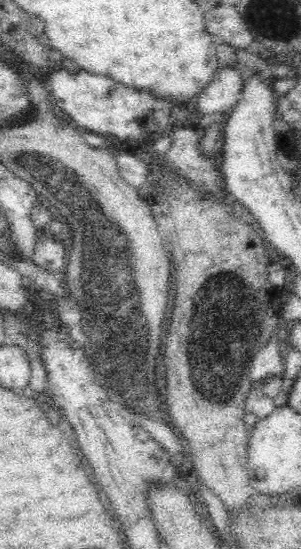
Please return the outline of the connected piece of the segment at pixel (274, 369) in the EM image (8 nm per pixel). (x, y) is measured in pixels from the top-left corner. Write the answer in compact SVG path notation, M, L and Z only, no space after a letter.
M276 334L250 360L248 376L261 384L268 378L279 376L284 371L284 352Z

